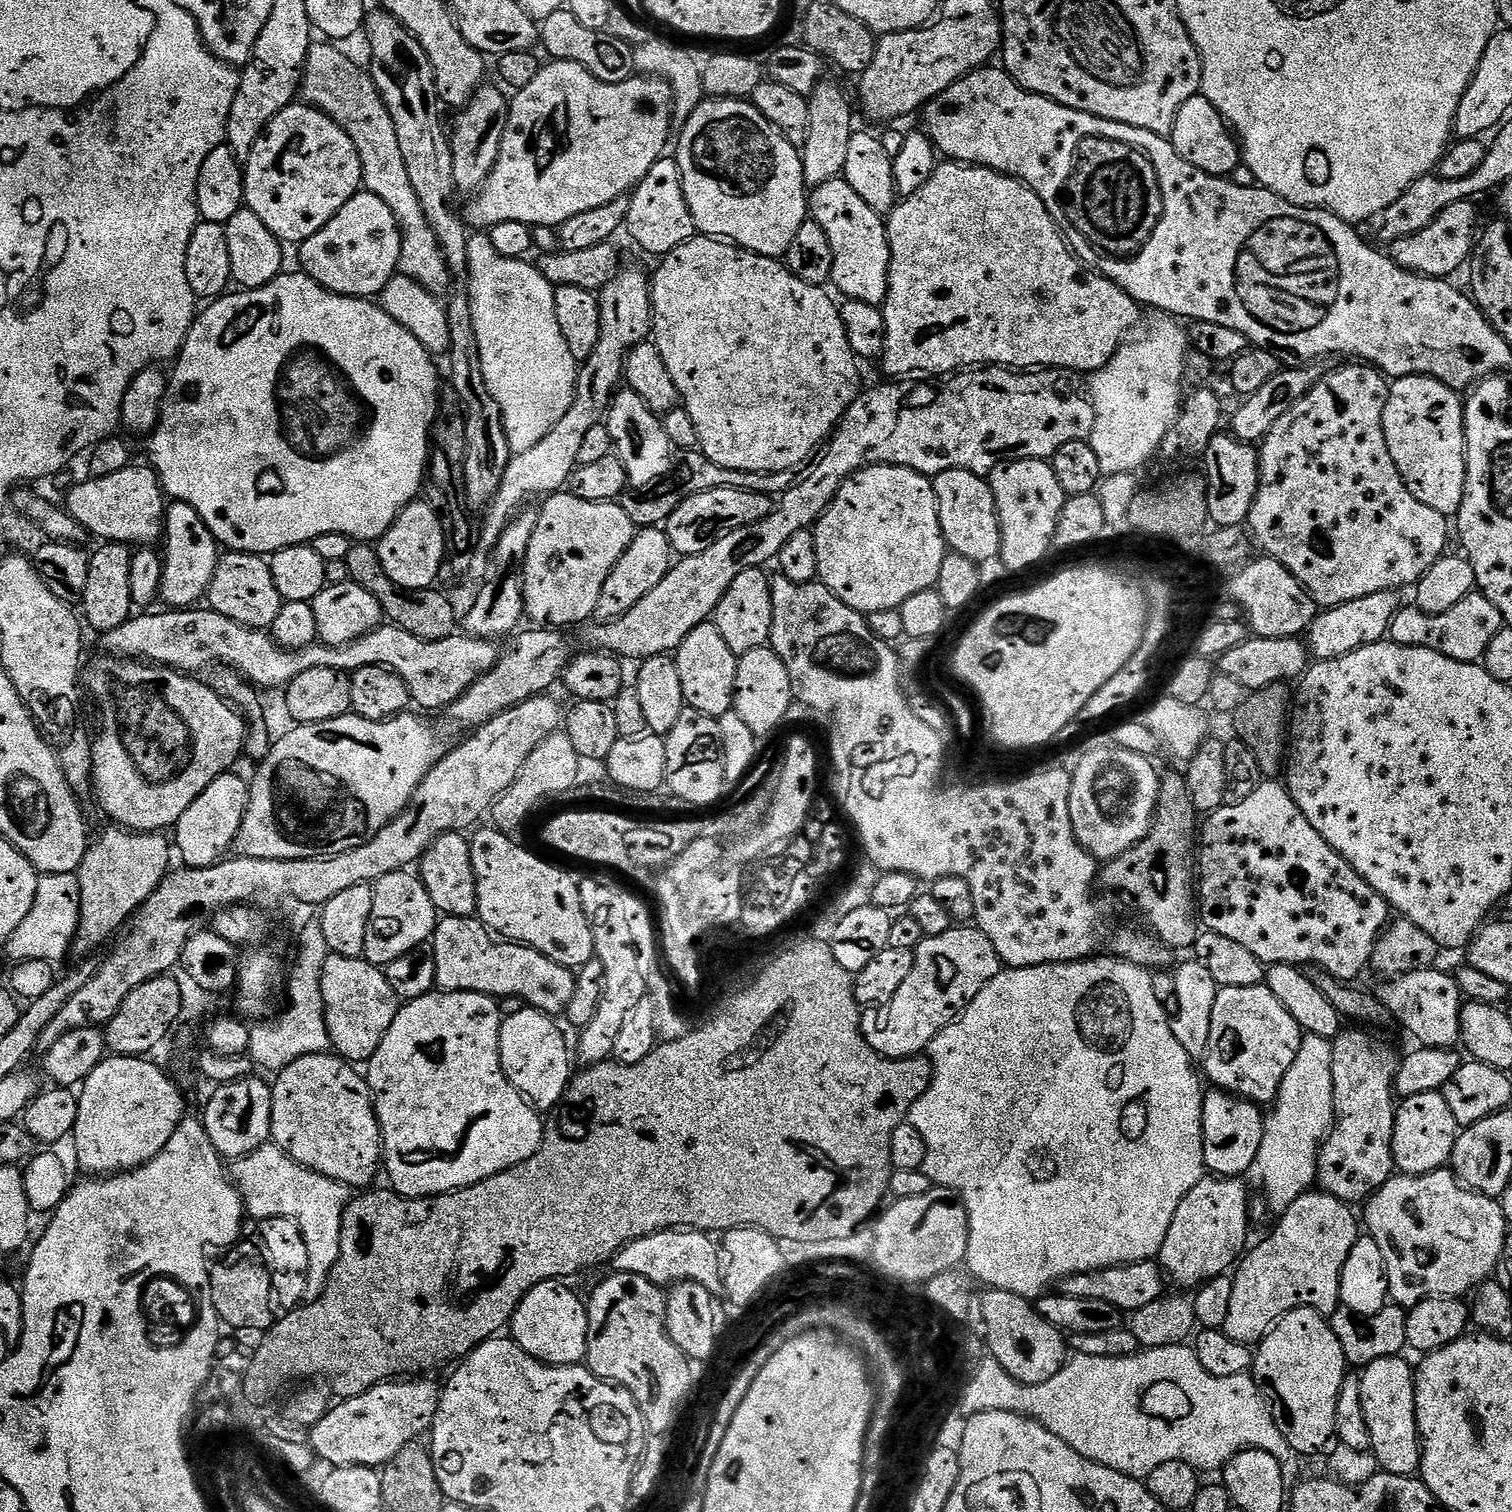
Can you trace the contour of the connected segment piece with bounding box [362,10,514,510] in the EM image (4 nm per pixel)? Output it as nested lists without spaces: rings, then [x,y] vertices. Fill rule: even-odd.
[[[377,10],[367,13],[363,35],[368,35],[368,48],[372,51],[370,75],[390,118],[394,122],[394,134],[398,134],[398,150],[402,150],[402,162],[406,162],[406,174],[410,174],[410,186],[418,194],[418,202],[426,214],[426,222],[434,230],[453,277],[446,296],[450,344],[446,353],[448,376],[452,379],[451,391],[455,392],[466,418],[466,478],[464,495],[467,503],[477,510],[487,508],[506,466],[512,461],[513,451],[504,433],[504,419],[500,417],[498,402],[486,386],[486,374],[482,374],[482,354],[478,354],[478,338],[474,330],[472,308],[468,304],[468,242],[470,228],[461,209],[456,208],[458,193],[454,182],[454,158],[452,142],[446,124],[440,121],[441,105],[436,98],[434,66],[426,58],[426,50],[418,46],[418,38],[388,12]]]

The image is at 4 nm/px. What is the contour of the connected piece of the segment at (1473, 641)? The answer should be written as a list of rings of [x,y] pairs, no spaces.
[[[1473,590],[1466,598],[1462,598],[1462,602],[1458,602],[1458,606],[1446,610],[1446,614],[1427,616],[1418,607],[1401,607],[1392,619],[1390,640],[1393,644],[1411,648],[1429,648],[1438,654],[1446,654],[1446,658],[1474,664],[1483,661],[1486,646],[1490,646],[1494,634],[1498,634],[1498,630],[1502,627],[1505,627],[1505,623],[1498,607],[1494,606],[1490,598],[1486,598],[1479,590]]]

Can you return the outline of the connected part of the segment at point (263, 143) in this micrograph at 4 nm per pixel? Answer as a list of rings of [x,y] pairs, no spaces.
[[[303,102],[291,103],[265,126],[243,170],[244,204],[288,246],[299,246],[318,234],[364,183],[362,162],[350,134],[325,112]]]

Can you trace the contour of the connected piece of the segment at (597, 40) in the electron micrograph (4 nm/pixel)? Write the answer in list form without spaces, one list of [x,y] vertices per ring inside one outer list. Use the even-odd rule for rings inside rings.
[[[563,6],[557,12],[550,14],[539,25],[539,29],[539,43],[542,48],[544,44],[552,60],[574,62],[603,84],[617,84],[623,80],[630,80],[637,71],[632,57],[633,45],[627,40],[619,40],[607,30],[582,26],[582,22],[578,22],[578,18],[574,18],[574,14],[568,11],[567,7]]]

